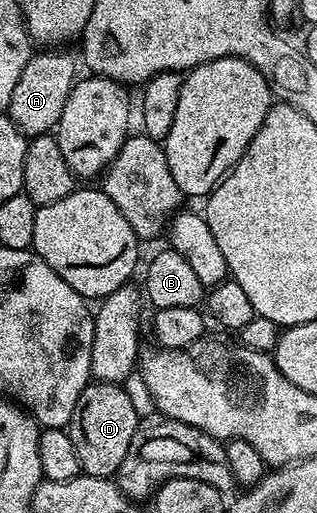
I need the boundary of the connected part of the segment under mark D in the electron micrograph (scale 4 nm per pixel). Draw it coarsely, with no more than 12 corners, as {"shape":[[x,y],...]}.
{"shape":[[87,384],[68,425],[87,476],[113,477],[140,417],[125,387]]}

